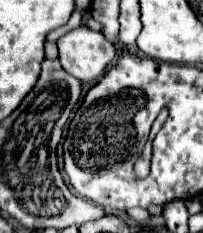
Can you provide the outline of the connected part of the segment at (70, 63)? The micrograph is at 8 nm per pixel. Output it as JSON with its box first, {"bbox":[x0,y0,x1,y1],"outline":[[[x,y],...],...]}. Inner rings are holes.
{"bbox":[58,25,116,83],"outline":[[[80,25],[58,39],[60,63],[64,71],[82,83],[98,79],[116,57],[114,45],[98,31]]]}

